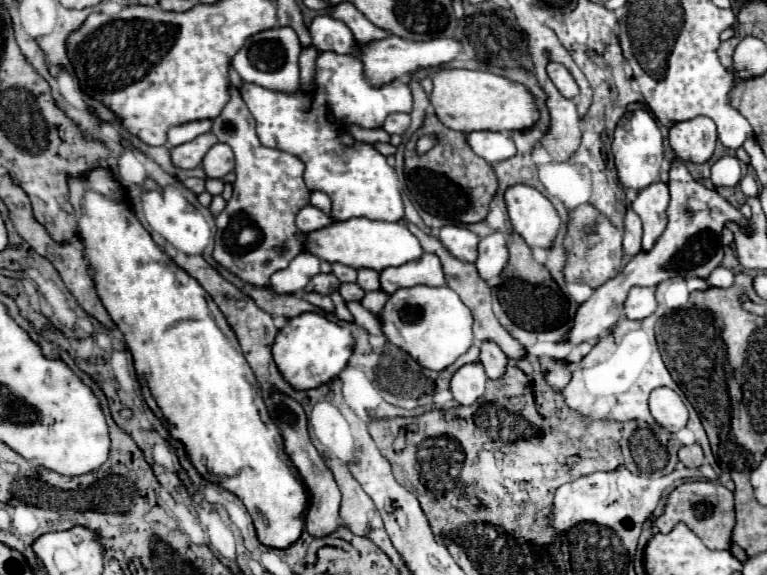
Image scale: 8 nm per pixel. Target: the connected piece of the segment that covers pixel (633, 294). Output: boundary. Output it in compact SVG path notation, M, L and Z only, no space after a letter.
M631 288L625 300L625 316L629 320L643 320L657 308L655 288Z

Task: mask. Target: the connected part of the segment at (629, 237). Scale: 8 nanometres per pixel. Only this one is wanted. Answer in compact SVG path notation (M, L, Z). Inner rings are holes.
M627 208L625 214L623 252L629 256L637 256L637 252L641 252L641 218L633 212L633 208Z

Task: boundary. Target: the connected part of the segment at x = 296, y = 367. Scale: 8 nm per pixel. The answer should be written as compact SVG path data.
M307 312L307 314L291 318L279 330L271 352L273 352L273 360L281 376L285 376L291 388L311 390L339 376L339 372L347 366L347 360L353 352L351 348L353 348L351 332L343 330L339 324L329 320L325 314Z

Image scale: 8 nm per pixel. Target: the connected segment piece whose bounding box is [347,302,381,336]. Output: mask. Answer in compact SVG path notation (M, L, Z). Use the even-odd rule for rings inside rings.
M347 302L347 308L349 308L349 312L353 314L355 322L357 322L363 330L367 330L371 336L381 336L381 324L379 324L379 320L377 320L377 316L375 316L373 312L365 310L359 302Z

